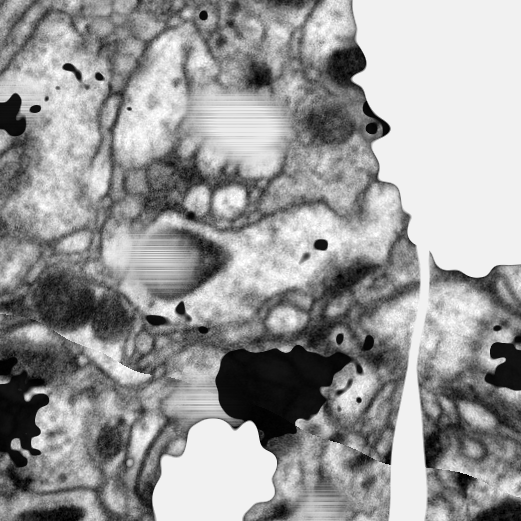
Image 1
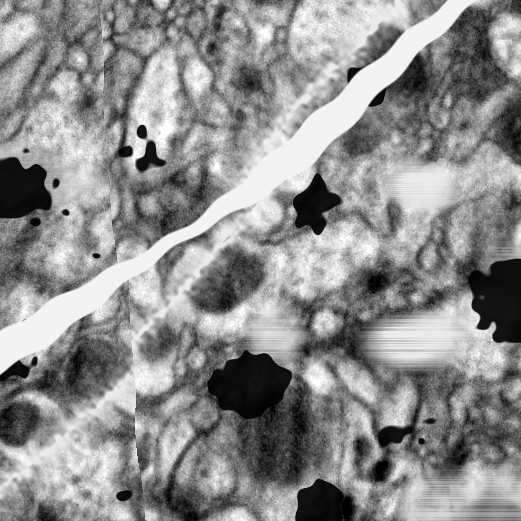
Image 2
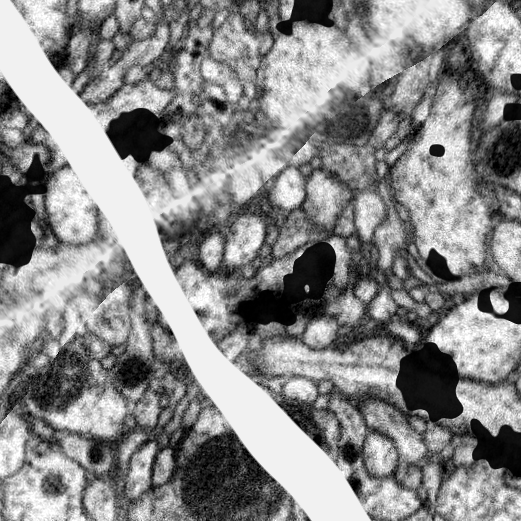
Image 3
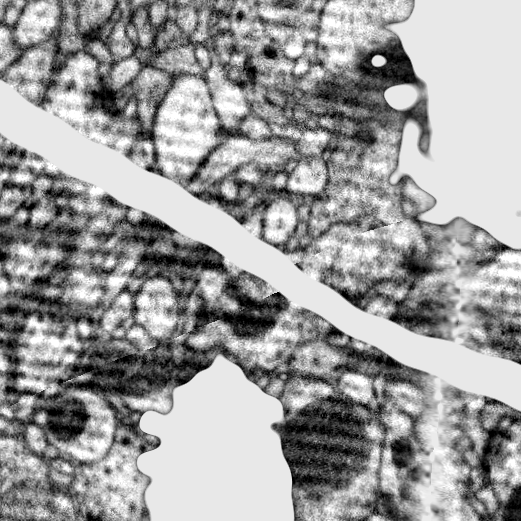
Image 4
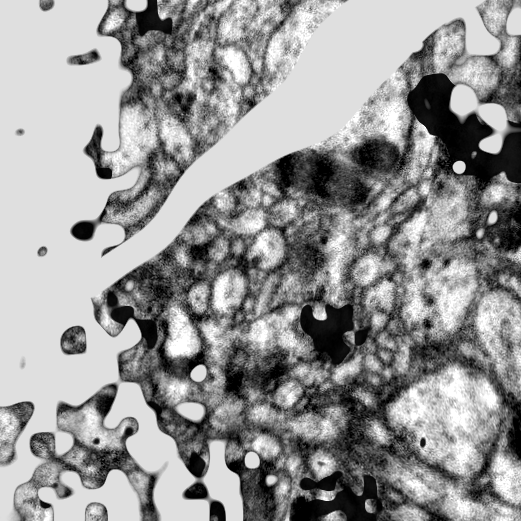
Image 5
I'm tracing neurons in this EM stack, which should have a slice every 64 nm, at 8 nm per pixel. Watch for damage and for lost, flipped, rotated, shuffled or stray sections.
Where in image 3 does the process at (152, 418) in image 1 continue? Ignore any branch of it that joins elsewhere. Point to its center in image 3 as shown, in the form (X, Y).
(139, 478)

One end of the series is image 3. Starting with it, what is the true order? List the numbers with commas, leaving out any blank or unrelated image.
3, 5, 4, 2, 1

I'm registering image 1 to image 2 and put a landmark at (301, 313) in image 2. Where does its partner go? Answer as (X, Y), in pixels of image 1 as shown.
(257, 305)

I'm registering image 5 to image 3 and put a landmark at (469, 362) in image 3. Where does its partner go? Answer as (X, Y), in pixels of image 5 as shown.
(443, 451)

